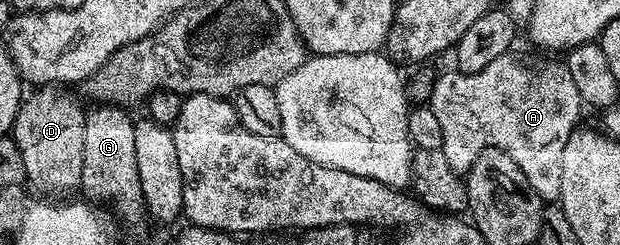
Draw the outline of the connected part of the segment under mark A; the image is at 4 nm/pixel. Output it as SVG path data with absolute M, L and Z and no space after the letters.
M510 51L499 55L499 59L491 59L491 63L487 63L487 67L483 67L474 73L463 73L460 71L452 71L453 73L445 73L436 78L433 82L433 93L429 96L428 108L433 108L433 117L437 120L437 125L441 128L441 141L439 148L447 155L447 163L451 163L451 167L456 173L466 174L475 163L475 159L479 159L479 155L485 149L502 149L507 151L507 155L511 155L511 159L515 159L519 163L519 171L523 171L523 175L527 175L527 183L531 183L533 190L541 197L542 202L553 203L560 198L563 191L563 147L567 147L567 139L573 134L574 129L578 128L581 117L581 109L583 110L583 102L579 95L579 90L575 88L575 83L571 80L571 71L567 71L564 60L552 61L552 56L541 55L545 57L520 57L516 51Z

